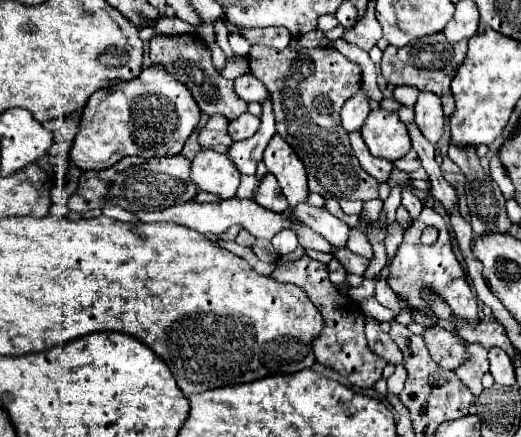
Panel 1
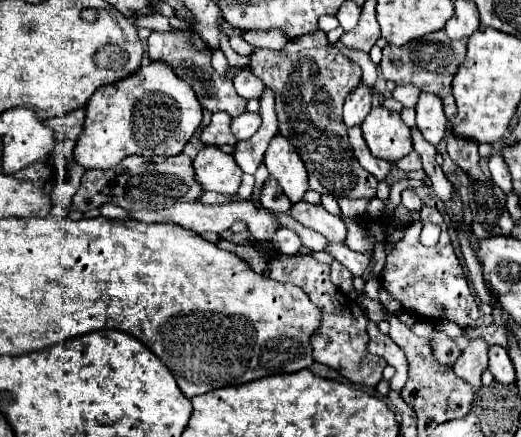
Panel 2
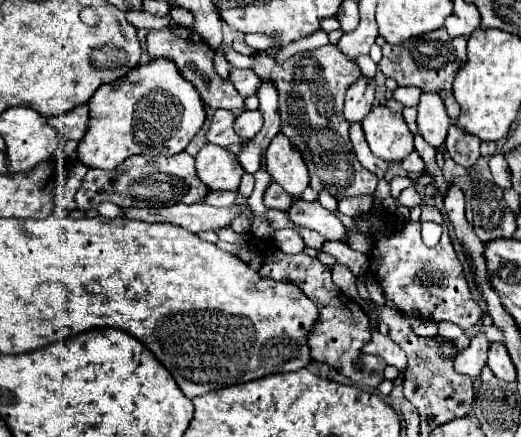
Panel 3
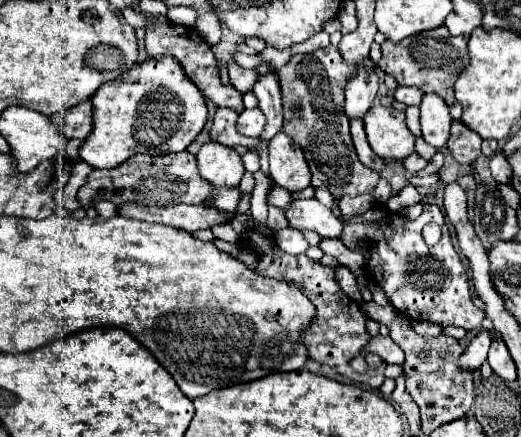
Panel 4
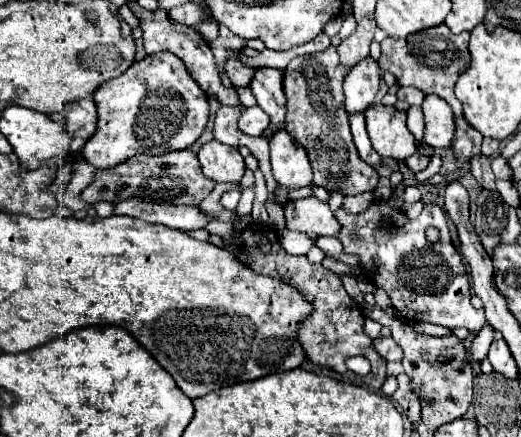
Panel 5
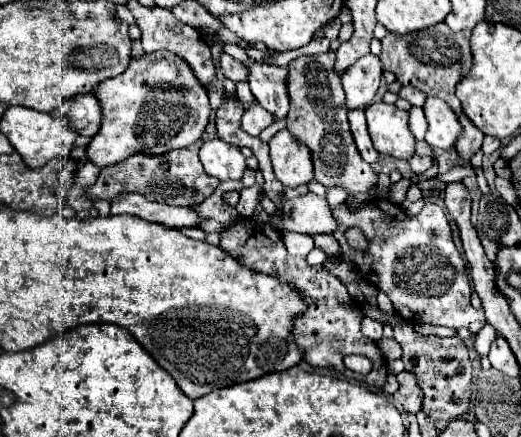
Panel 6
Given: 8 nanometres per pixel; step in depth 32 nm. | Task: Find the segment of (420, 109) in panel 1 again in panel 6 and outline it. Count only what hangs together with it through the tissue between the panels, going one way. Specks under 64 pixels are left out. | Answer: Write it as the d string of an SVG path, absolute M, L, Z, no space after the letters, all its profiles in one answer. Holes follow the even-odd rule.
M428 96L422 108L428 120L426 142L432 148L444 148L444 150L454 148L454 140L460 136L462 126L458 124L458 118L450 110L450 106L440 98Z

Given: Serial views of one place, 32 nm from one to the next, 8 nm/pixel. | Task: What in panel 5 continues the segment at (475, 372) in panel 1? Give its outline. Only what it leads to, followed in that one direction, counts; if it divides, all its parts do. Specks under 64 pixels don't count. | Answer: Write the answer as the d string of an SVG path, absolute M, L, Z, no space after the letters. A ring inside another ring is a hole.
M490 326L482 328L482 330L476 334L476 338L472 340L472 346L468 348L466 362L468 362L468 364L480 364L480 362L486 358L492 340L494 340L494 328L490 328Z

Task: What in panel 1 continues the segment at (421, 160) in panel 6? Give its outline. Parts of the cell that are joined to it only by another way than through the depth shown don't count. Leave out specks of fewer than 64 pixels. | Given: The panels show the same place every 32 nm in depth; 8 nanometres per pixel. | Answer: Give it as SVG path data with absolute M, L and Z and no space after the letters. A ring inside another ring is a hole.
M410 150L404 158L400 158L400 160L396 160L396 162L394 162L394 168L404 170L404 172L414 172L414 170L418 170L418 168L420 168L418 154L416 154L414 150Z

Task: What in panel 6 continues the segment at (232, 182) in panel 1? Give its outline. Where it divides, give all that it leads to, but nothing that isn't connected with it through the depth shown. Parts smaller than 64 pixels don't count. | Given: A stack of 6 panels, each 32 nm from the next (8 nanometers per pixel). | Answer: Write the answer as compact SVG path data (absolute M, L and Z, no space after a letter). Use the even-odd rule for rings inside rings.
M222 140L204 142L200 148L200 162L208 176L218 180L240 180L246 170L246 158L238 146L222 144Z

